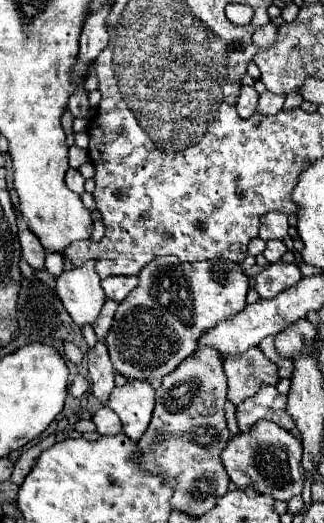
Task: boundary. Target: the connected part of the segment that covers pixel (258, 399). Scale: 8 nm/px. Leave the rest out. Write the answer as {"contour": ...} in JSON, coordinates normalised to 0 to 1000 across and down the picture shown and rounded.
{"contour":[[[812,736],[787,751],[787,759],[769,759],[762,767],[738,771],[725,797],[744,824],[762,824],[799,801],[849,805],[886,824],[910,816],[904,797],[886,790],[886,755],[867,755],[843,736]]]}

